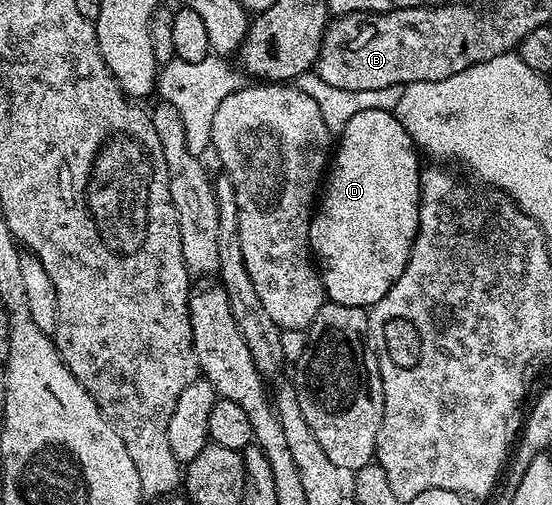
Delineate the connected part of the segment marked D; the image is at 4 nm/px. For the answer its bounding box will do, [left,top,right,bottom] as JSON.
[310,110,423,308]

